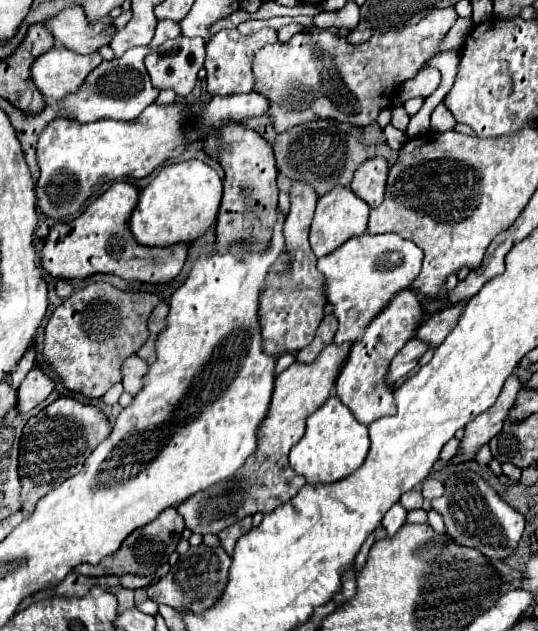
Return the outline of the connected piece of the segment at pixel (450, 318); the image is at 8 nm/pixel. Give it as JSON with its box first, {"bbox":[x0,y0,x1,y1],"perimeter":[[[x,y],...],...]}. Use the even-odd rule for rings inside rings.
{"bbox":[416,302,466,366],"perimeter":[[[466,302],[454,304],[454,306],[442,310],[438,314],[434,314],[430,320],[426,320],[426,322],[420,324],[420,328],[416,330],[416,336],[418,336],[418,340],[430,344],[430,350],[419,360],[420,366],[424,366],[424,364],[430,362],[434,348],[438,348],[438,344],[444,342],[446,334],[450,334],[450,330],[456,326],[456,322],[458,322],[464,306],[466,306]]]}

